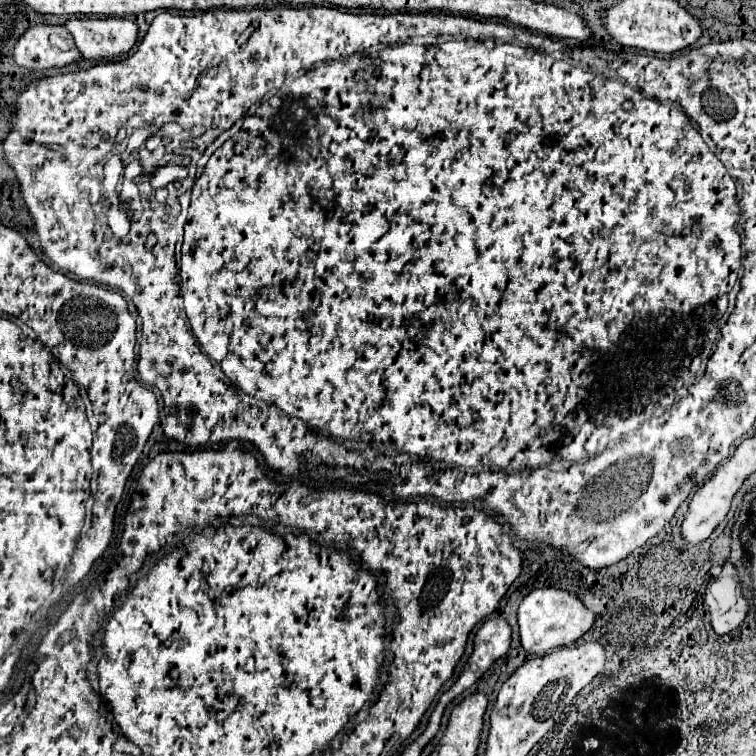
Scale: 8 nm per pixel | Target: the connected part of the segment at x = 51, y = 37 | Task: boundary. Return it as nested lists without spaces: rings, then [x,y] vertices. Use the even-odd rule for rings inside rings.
[[[37,24],[15,42],[13,60],[29,70],[47,70],[81,60],[81,54],[63,26]]]

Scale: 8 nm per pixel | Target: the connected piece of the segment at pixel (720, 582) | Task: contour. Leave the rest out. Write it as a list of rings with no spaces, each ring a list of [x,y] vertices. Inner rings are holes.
[[[725,562],[719,576],[707,582],[705,604],[709,606],[711,626],[717,634],[729,634],[747,616],[747,600],[743,598],[737,570],[731,562]]]

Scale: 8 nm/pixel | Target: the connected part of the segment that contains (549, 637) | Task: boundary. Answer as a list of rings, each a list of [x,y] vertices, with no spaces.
[[[537,588],[529,592],[519,604],[517,622],[523,650],[529,654],[545,654],[553,648],[571,646],[577,642],[593,626],[595,614],[587,610],[571,592],[559,588]]]

